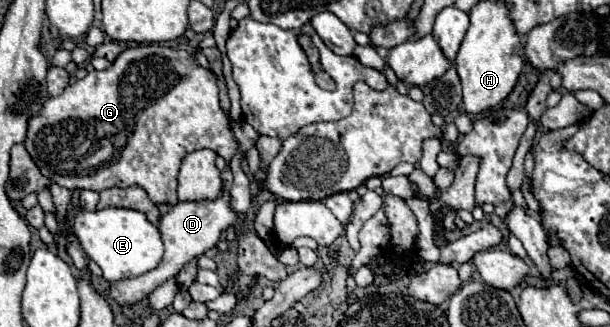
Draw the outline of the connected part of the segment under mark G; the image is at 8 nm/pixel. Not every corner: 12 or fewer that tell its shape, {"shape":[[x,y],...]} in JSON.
{"shape":[[125,48],[23,144],[59,186],[179,202],[191,150],[239,148],[217,76]]}

